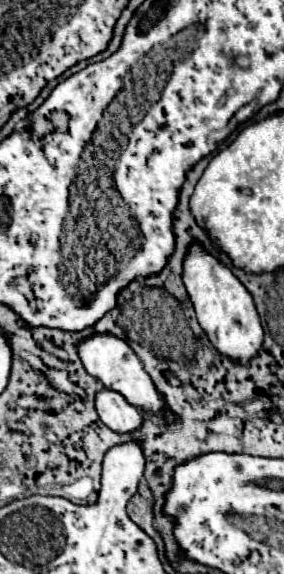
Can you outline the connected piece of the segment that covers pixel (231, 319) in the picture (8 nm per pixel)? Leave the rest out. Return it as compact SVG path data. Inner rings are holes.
M192 241L182 261L182 281L194 305L198 323L212 345L222 355L238 361L248 361L250 357L254 357L262 347L264 331L252 295L240 283L240 279L218 257L210 255L198 241Z

